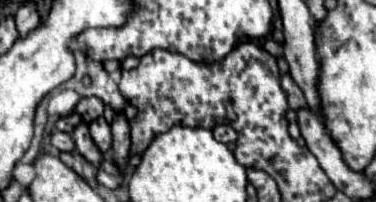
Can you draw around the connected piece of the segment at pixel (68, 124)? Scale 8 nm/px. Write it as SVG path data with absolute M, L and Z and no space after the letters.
M72 114L72 116L66 116L66 118L60 118L56 126L58 126L58 130L62 130L62 132L66 132L66 134L72 134L78 122L80 122L80 116L78 116L78 114Z

